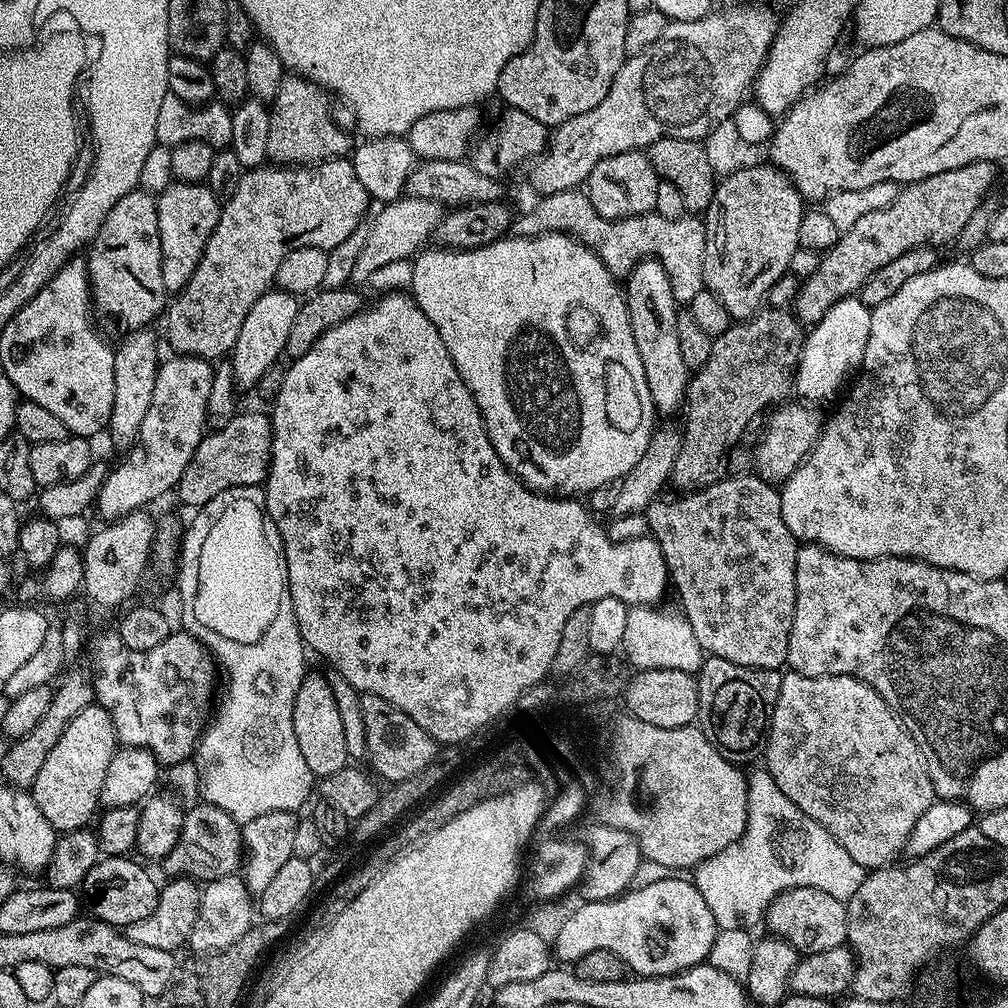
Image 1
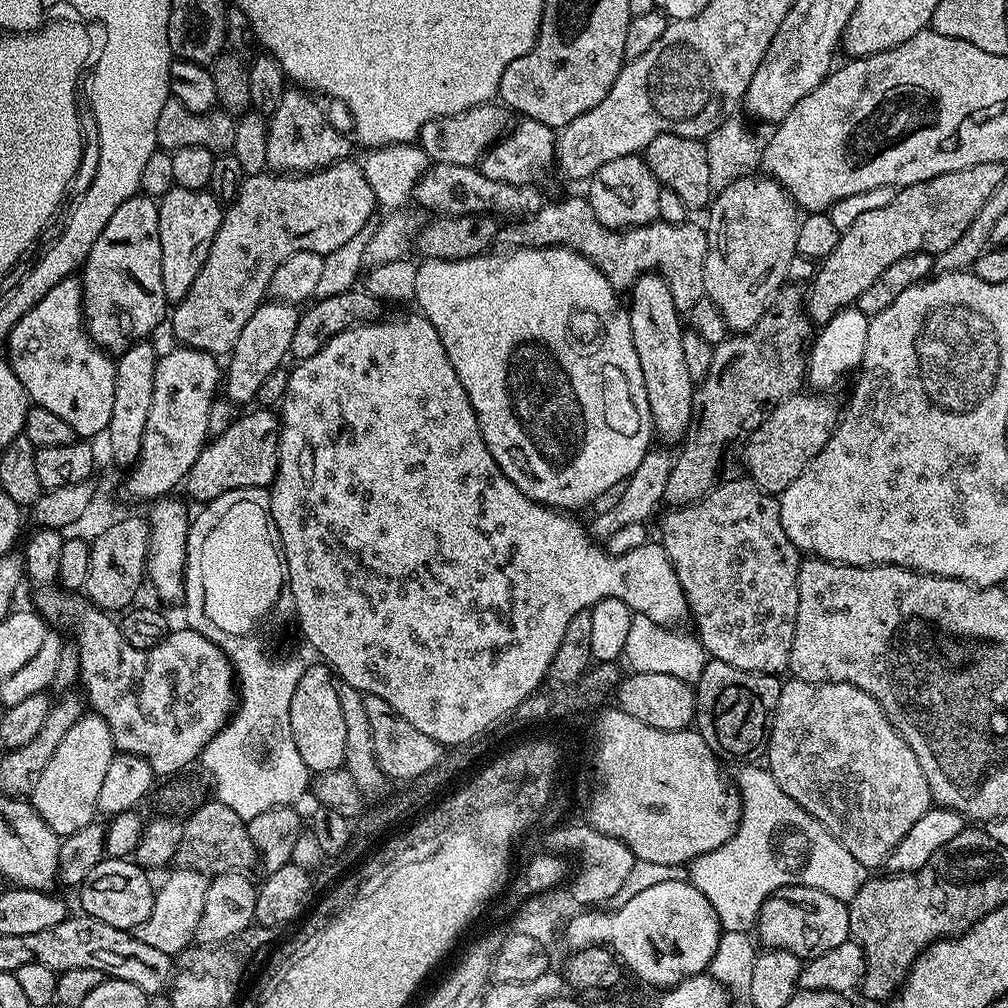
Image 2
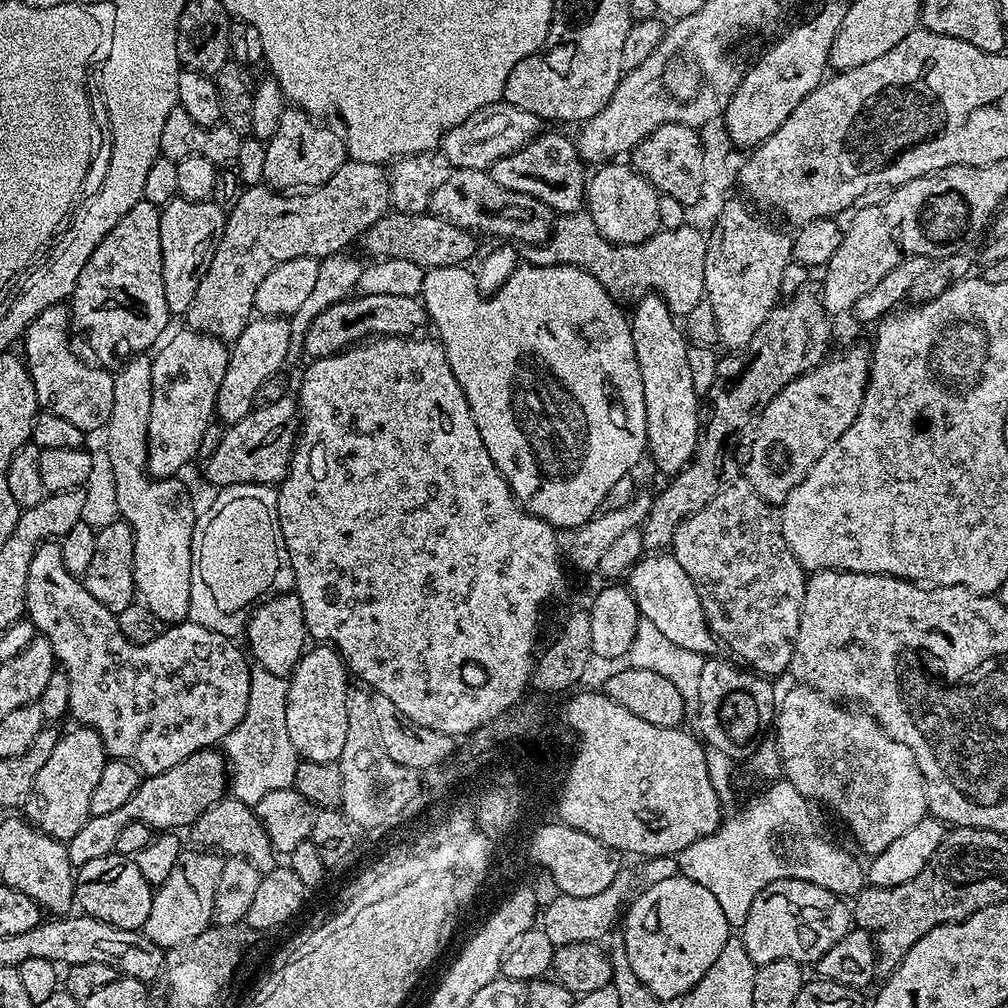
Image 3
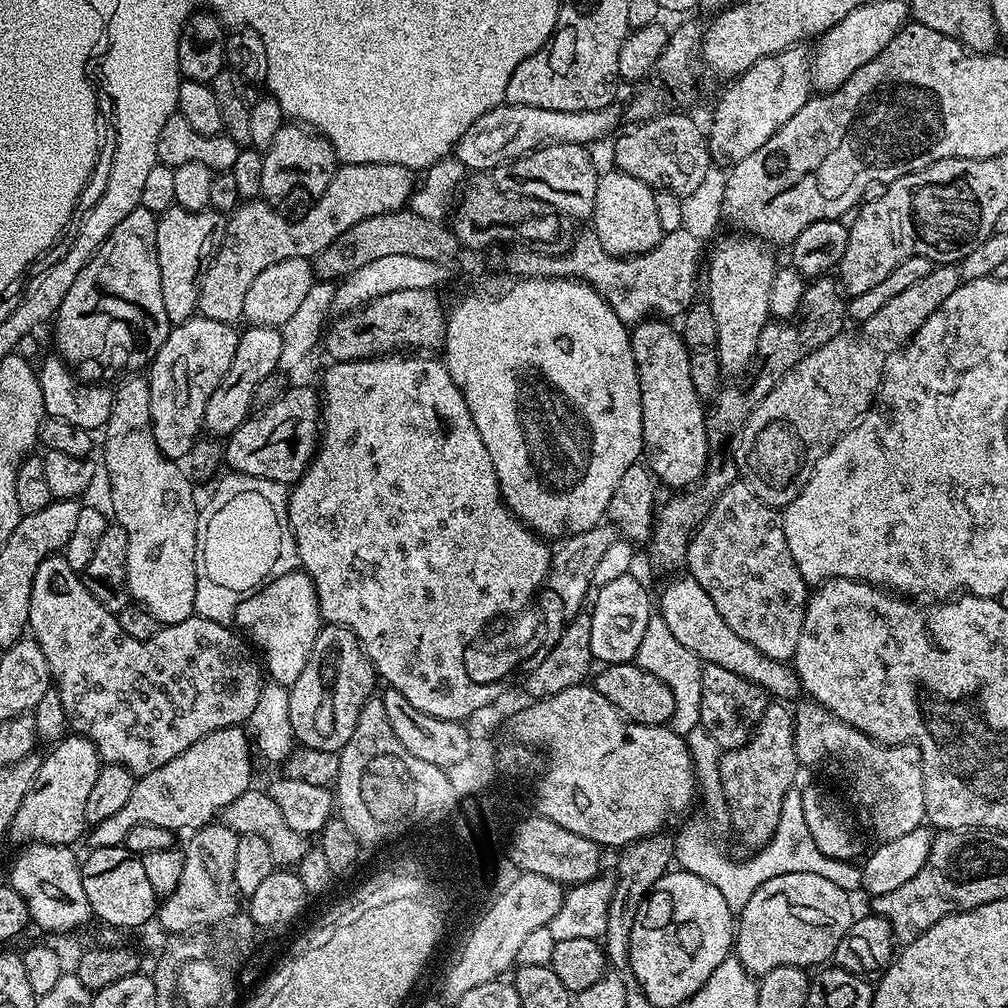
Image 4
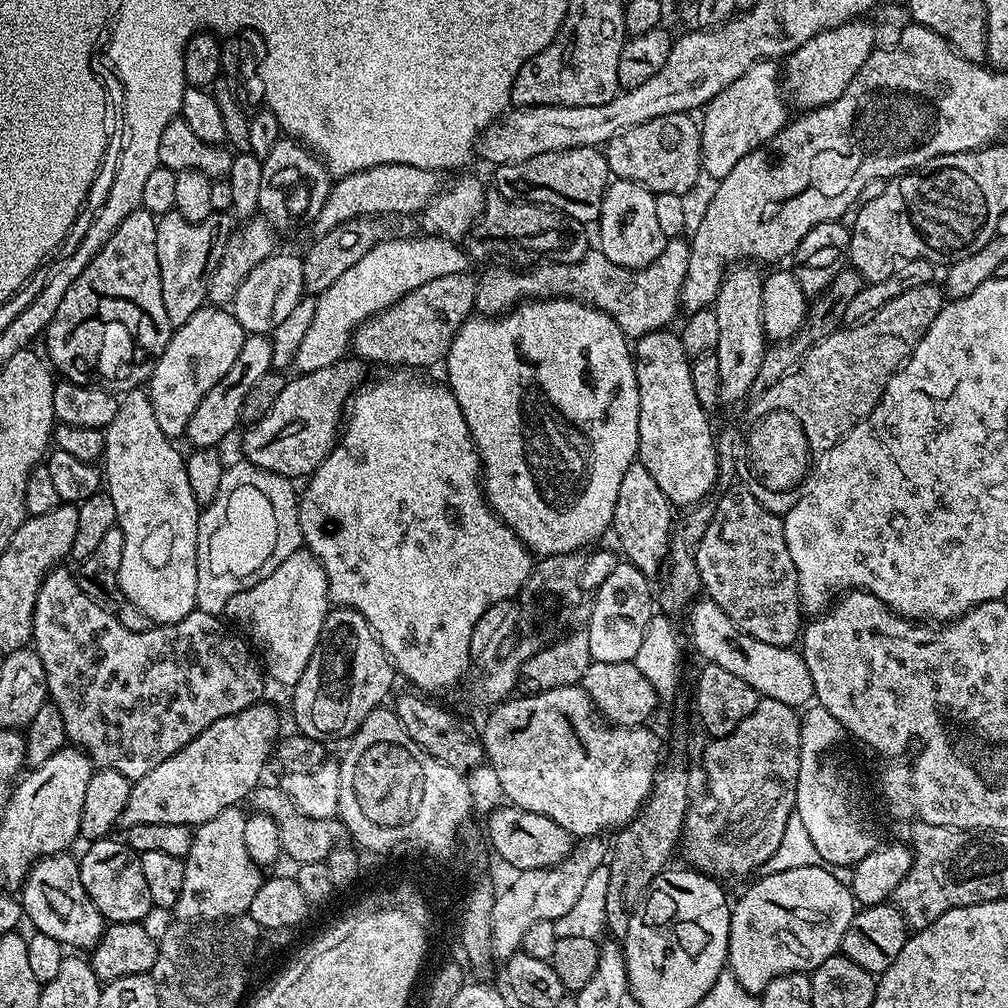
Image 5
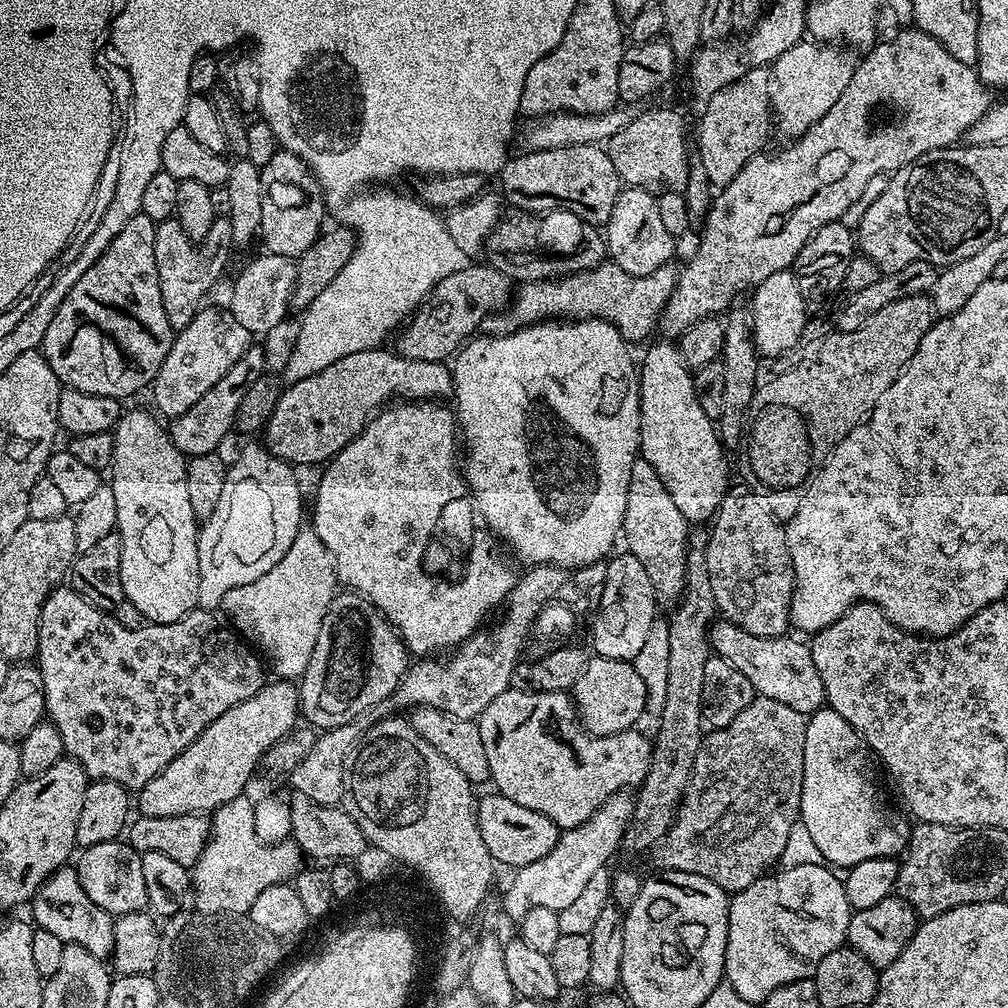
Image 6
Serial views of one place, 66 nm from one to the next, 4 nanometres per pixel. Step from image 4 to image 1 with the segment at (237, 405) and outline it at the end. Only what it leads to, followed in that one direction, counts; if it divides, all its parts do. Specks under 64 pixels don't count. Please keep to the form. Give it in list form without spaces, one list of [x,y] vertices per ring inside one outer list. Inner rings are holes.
[[[269,290],[250,306],[250,314],[246,314],[246,322],[242,322],[242,330],[238,330],[238,338],[230,353],[235,387],[243,390],[255,389],[262,374],[278,364],[279,356],[285,355],[286,338],[290,338],[290,326],[294,326],[294,318],[298,318],[301,301],[290,292]]]

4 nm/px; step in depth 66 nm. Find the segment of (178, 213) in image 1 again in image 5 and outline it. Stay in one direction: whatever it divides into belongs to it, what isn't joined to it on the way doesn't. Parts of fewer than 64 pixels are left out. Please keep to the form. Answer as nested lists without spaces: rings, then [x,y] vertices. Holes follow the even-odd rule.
[[[170,211],[156,221],[158,230],[158,274],[162,278],[162,306],[166,306],[166,318],[170,318],[173,329],[181,328],[208,299],[208,275],[212,256],[212,232],[207,223],[191,224],[182,214]]]

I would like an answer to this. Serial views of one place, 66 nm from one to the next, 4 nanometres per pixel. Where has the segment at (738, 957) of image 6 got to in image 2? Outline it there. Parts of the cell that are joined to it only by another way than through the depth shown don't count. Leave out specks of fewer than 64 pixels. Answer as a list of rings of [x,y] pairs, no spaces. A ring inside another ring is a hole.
[[[785,884],[762,902],[754,932],[758,940],[760,935],[759,943],[764,943],[765,949],[786,950],[807,962],[849,939],[848,906],[845,901],[817,888],[805,884]]]

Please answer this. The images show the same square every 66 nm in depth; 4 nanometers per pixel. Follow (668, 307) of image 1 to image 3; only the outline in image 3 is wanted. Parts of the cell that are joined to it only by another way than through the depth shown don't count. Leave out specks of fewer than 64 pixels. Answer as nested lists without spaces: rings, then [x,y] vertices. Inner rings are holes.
[[[658,295],[644,297],[635,305],[631,313],[630,323],[632,337],[634,338],[634,354],[638,358],[638,366],[642,374],[642,394],[646,398],[646,434],[648,435],[647,455],[667,474],[675,474],[683,471],[691,464],[700,442],[702,431],[702,400],[696,395],[694,382],[690,378],[690,365],[686,354],[690,347],[684,339],[683,327],[673,316],[663,299]]]

